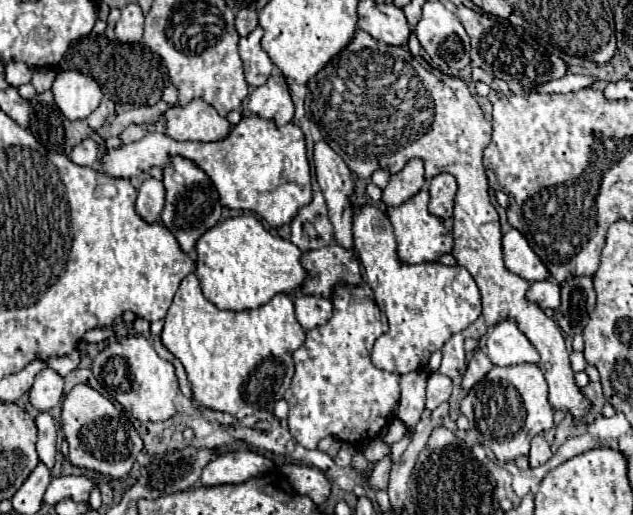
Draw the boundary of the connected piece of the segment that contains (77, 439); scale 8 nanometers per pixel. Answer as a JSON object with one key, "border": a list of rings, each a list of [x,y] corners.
{"border":[[[78,384],[64,396],[60,424],[68,442],[68,460],[78,468],[124,478],[130,472],[136,454],[142,450],[142,438],[128,416],[88,384]]]}

